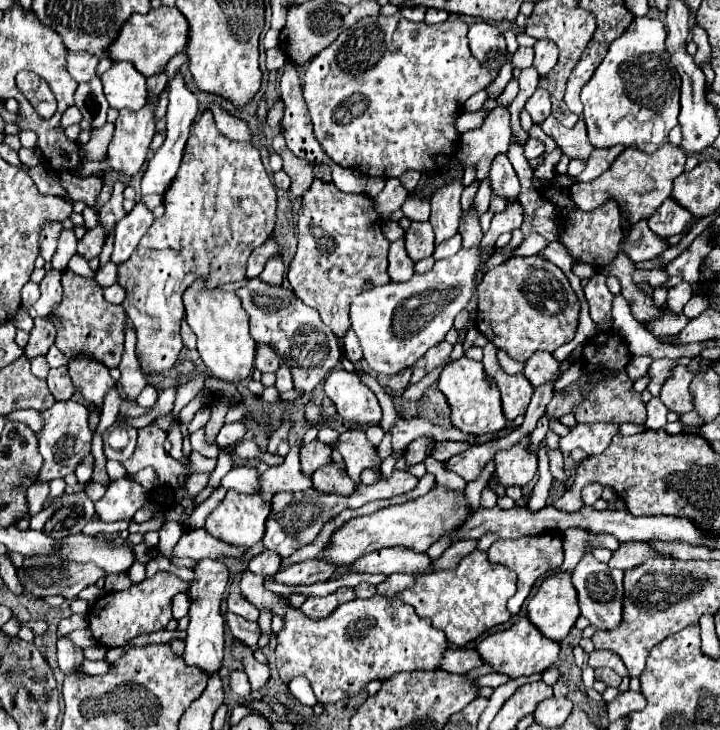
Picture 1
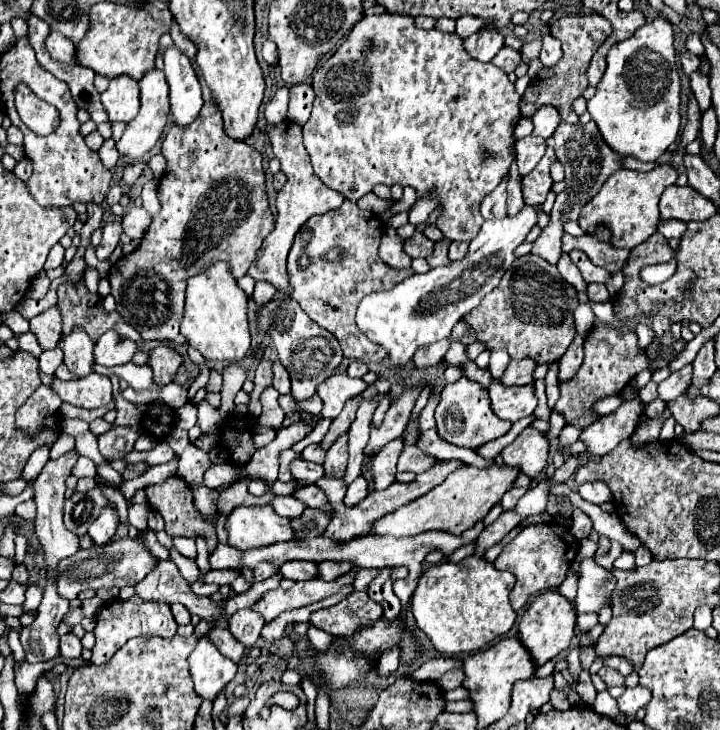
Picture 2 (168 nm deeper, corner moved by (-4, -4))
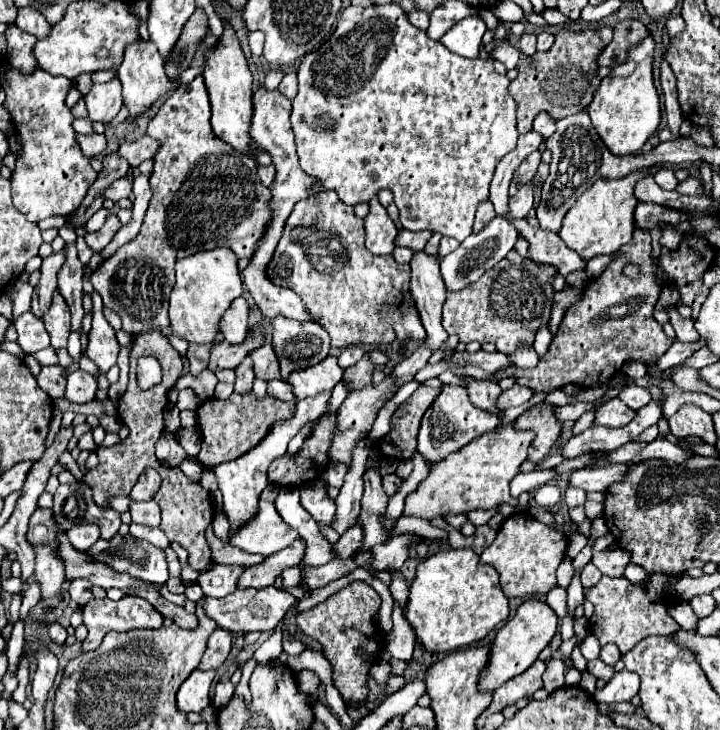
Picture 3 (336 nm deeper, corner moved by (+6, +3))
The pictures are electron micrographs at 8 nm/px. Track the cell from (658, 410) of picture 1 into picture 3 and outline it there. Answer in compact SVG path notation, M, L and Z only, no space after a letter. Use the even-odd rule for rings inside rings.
M626 386L624 390L620 390L618 398L622 398L622 402L626 402L632 410L638 410L642 406L646 406L650 402L650 392L646 388L640 386Z

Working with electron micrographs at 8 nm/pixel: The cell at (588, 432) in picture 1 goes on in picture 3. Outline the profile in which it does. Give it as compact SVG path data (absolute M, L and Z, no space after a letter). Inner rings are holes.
M620 398L608 400L604 406L596 410L594 426L608 426L608 428L620 428L626 426L634 418L634 410L628 408Z

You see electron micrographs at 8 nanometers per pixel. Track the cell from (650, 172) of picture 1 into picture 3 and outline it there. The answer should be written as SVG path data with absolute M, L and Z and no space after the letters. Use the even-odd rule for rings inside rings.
M652 168L634 170L632 174L620 180L600 178L598 182L594 182L594 186L590 186L590 190L586 190L586 194L582 194L574 204L574 208L566 214L560 238L584 260L590 260L600 254L614 254L620 246L632 240L634 206L638 204L638 200L634 198L634 186L638 180L648 176L652 176Z

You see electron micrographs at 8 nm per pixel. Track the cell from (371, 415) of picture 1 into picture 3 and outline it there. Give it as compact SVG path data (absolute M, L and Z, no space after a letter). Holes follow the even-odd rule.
M328 356L316 366L290 374L290 384L294 386L296 398L304 400L320 392L332 392L332 388L342 380L342 374L344 370L338 366L336 356Z

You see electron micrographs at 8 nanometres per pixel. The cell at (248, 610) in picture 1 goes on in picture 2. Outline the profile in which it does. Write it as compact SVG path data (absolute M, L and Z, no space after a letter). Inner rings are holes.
M242 609L228 619L228 631L250 649L256 645L264 624L256 613L252 613L252 609Z

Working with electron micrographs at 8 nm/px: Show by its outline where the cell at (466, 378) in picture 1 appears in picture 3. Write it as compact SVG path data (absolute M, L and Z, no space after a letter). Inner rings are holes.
M442 384L440 396L434 400L434 406L430 406L430 410L426 410L426 414L422 418L420 432L418 432L418 452L428 462L440 462L450 452L460 450L470 440L474 440L486 432L492 432L498 426L498 422L500 422L500 418L496 414L490 414L488 410L476 408L470 404L464 386Z

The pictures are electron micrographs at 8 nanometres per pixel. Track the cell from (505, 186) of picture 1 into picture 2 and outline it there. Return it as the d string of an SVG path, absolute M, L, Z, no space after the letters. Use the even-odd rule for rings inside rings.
M504 177L502 185L496 187L492 193L488 193L488 197L484 197L480 207L484 219L498 219L506 215L506 183L508 183L508 177Z

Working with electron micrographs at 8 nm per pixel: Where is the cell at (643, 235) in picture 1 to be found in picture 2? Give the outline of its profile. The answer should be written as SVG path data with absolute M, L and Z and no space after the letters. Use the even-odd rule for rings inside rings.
M580 235L580 237L572 237L570 239L562 239L562 251L564 253L570 253L572 249L580 249L582 253L588 255L588 259L606 269L606 271L622 271L626 259L628 259L628 253L626 249L612 249L608 243L604 241L598 241L594 237L588 237L588 235Z

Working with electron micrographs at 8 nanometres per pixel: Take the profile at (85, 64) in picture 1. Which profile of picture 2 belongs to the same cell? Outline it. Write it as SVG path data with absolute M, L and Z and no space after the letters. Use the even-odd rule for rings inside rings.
M50 31L50 35L46 37L46 49L48 53L56 59L56 61L68 61L68 63L76 63L76 47L74 43L64 37L58 31Z

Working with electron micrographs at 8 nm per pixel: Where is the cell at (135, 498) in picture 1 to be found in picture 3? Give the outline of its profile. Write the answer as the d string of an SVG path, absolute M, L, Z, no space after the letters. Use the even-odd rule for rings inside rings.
M86 524L86 526L74 526L66 532L70 544L76 550L88 550L98 538L100 538L100 530L94 524Z

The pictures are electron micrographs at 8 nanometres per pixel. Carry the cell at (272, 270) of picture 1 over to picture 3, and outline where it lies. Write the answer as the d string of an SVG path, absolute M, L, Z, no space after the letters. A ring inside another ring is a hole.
M240 296L232 302L220 322L220 332L228 344L240 344L248 332L248 302Z

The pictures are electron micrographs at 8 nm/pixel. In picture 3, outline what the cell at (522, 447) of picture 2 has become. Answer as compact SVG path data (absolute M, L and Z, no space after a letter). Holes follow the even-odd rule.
M540 402L532 406L530 410L526 410L524 414L520 414L514 422L514 428L534 432L534 442L530 444L528 460L538 464L548 454L548 450L554 446L562 424L554 418L552 406Z

